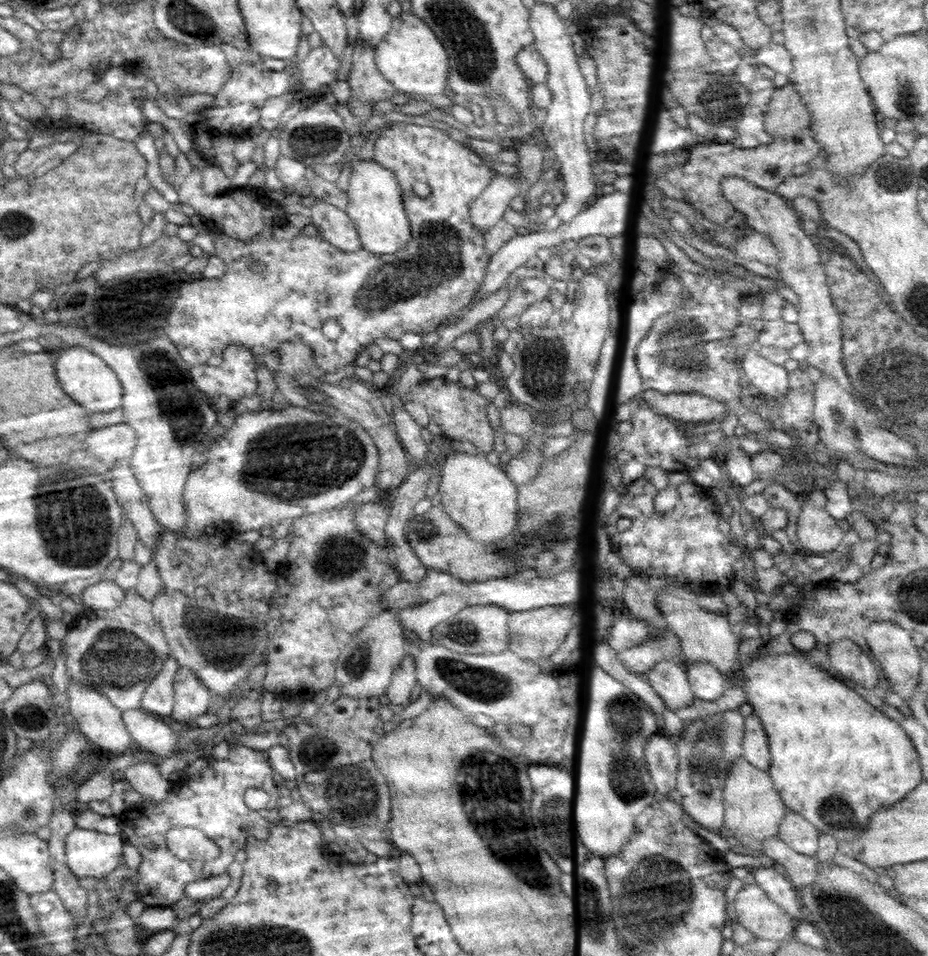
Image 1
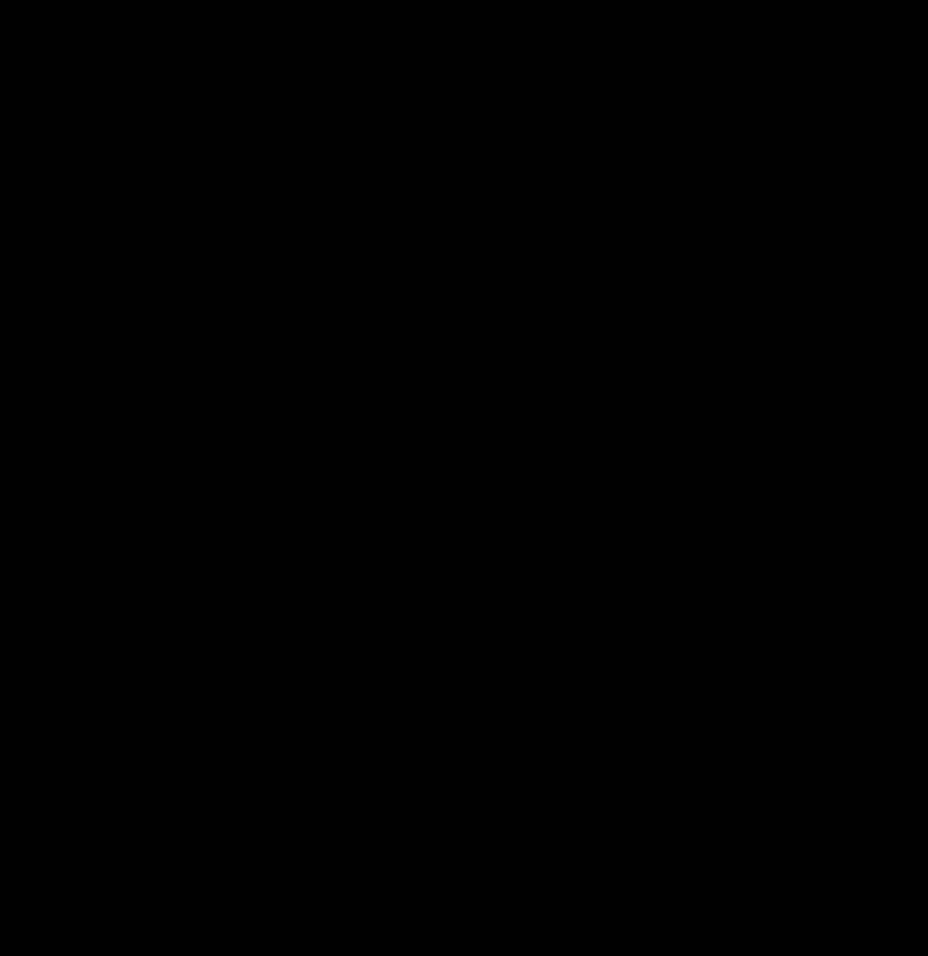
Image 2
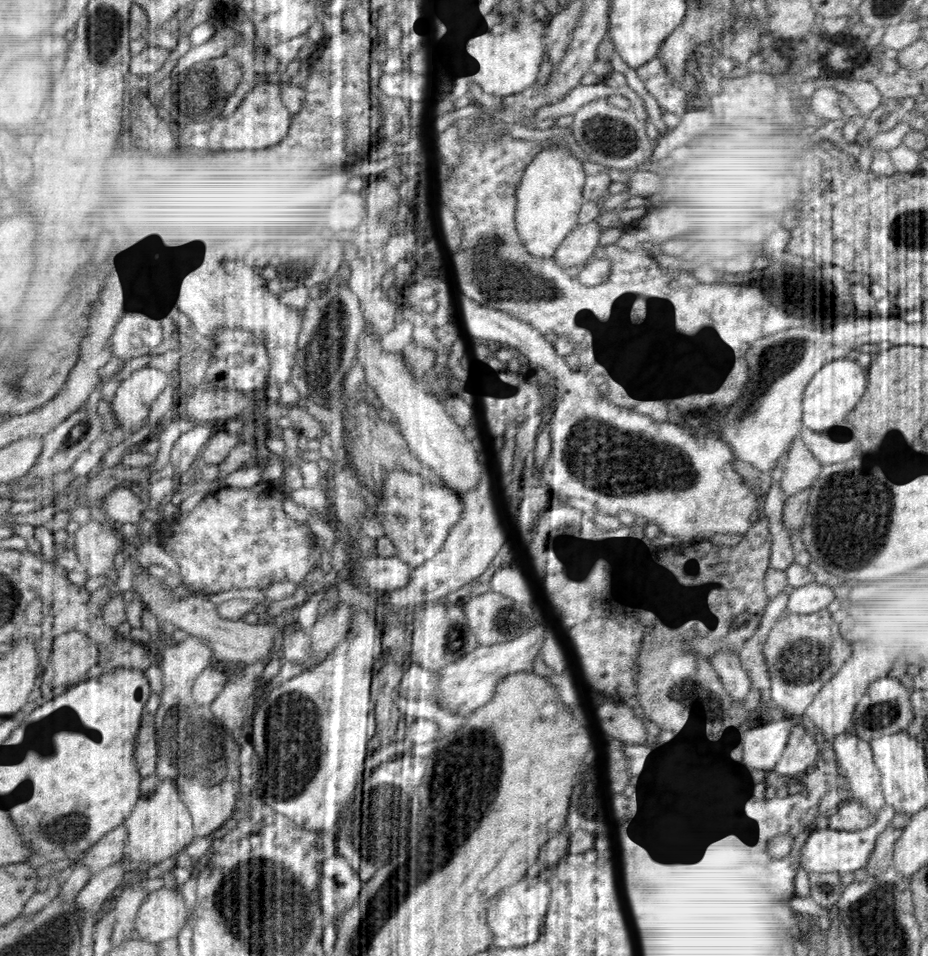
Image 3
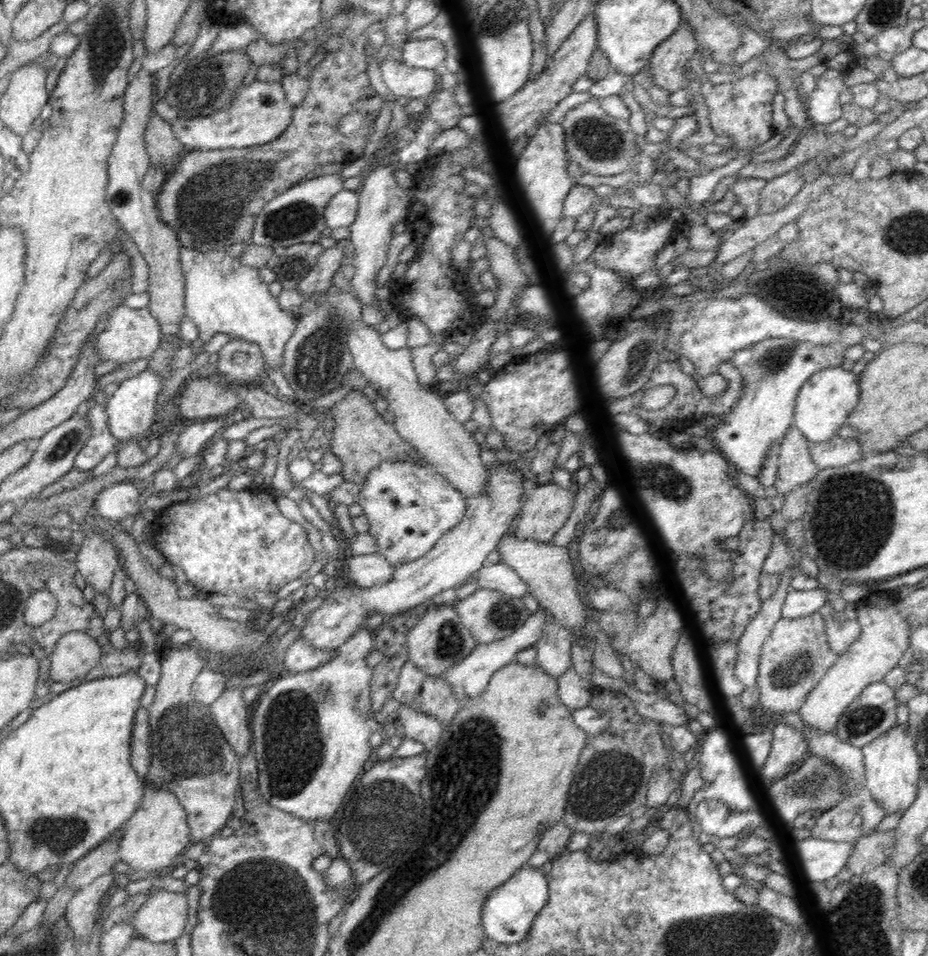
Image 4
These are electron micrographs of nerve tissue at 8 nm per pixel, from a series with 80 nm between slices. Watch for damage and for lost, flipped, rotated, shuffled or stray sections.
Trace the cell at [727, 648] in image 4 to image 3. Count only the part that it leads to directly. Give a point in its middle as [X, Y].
[737, 682]

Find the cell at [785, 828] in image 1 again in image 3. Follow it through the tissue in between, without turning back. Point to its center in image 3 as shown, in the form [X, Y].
[104, 854]

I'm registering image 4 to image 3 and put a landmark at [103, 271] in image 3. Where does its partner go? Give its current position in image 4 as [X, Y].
[103, 270]

